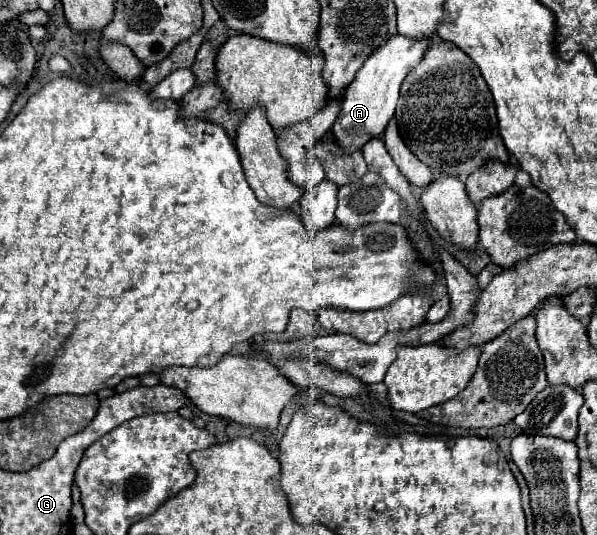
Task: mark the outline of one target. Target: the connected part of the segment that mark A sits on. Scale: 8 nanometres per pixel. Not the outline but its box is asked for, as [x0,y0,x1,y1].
[331,34,429,152]

